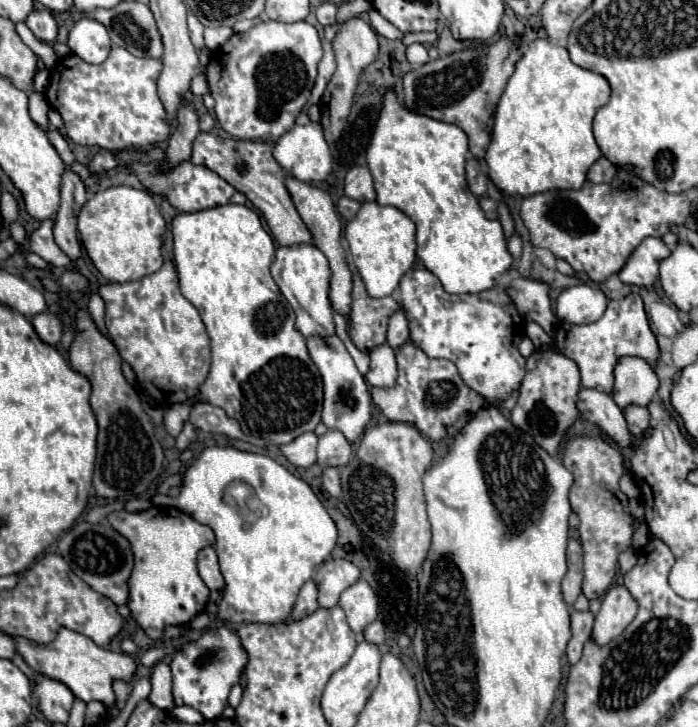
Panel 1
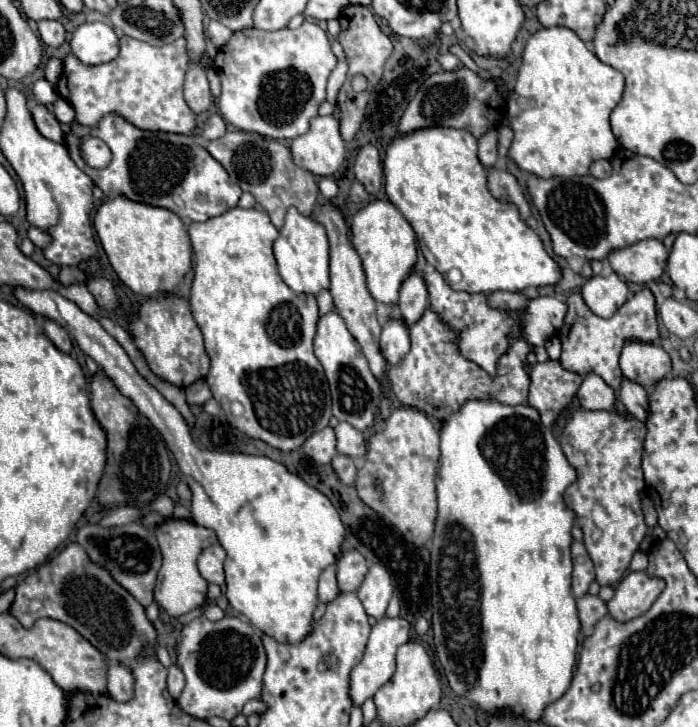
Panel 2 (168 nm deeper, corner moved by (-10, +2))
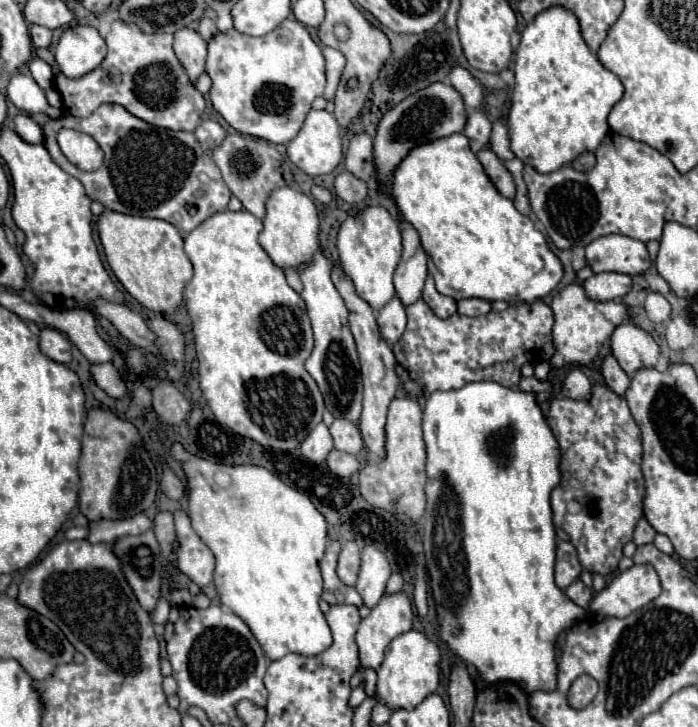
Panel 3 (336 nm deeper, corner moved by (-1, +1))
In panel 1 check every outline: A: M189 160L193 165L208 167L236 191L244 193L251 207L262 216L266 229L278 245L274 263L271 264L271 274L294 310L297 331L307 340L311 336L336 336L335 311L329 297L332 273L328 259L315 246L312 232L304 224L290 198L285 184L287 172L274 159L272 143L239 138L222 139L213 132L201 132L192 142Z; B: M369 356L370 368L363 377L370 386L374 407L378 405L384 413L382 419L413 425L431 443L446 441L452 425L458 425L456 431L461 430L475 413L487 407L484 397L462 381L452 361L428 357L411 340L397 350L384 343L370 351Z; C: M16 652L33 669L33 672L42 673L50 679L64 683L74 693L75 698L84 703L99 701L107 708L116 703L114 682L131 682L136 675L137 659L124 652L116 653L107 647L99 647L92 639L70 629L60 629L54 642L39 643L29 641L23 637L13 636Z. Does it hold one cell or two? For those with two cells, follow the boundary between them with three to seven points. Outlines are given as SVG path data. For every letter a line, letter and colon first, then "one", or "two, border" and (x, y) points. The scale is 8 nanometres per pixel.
A: two, border (314, 245), (299, 243), (292, 246), (278, 246)
B: two, border (395, 350), (394, 357), (397, 375), (394, 384), (387, 387), (374, 386), (370, 388)
C: one

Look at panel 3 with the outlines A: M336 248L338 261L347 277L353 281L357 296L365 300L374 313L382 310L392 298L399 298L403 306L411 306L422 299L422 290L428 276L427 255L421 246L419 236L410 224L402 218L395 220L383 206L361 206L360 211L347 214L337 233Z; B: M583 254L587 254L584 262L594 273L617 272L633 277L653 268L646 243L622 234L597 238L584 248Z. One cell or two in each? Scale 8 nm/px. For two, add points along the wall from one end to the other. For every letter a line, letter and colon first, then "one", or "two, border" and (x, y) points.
A: two, border (399, 220), (401, 254), (392, 275), (392, 285), (396, 296)
B: one

